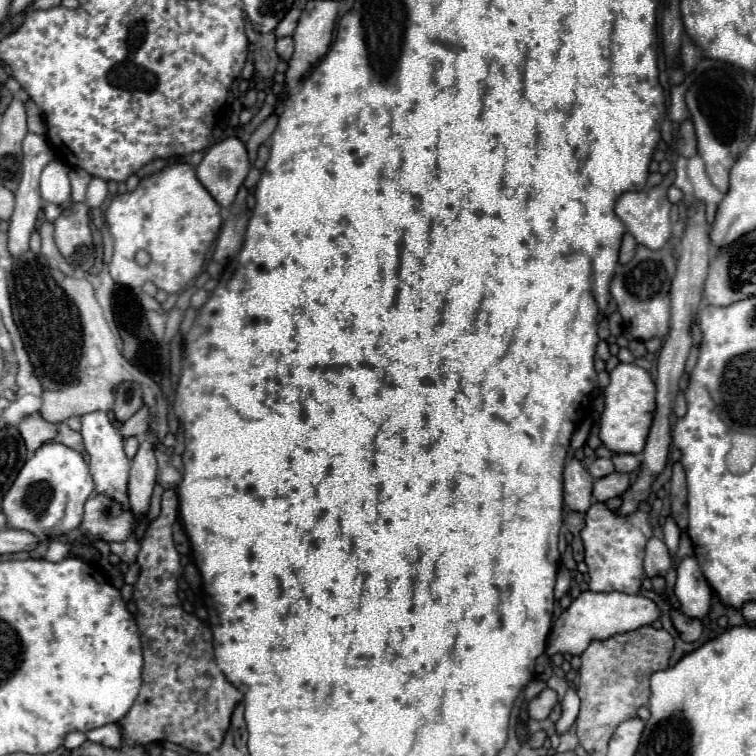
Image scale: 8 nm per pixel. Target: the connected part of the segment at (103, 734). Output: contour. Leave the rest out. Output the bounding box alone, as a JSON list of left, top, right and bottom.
[87,724,121,748]

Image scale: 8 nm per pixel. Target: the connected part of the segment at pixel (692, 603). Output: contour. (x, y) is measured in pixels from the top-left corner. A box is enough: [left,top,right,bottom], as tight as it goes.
[675,558,711,620]

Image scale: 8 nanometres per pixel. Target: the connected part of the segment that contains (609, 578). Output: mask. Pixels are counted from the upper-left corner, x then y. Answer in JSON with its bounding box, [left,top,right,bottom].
[581,502,653,594]

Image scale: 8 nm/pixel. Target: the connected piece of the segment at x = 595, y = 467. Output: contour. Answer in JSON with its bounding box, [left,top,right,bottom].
[589,458,615,478]

